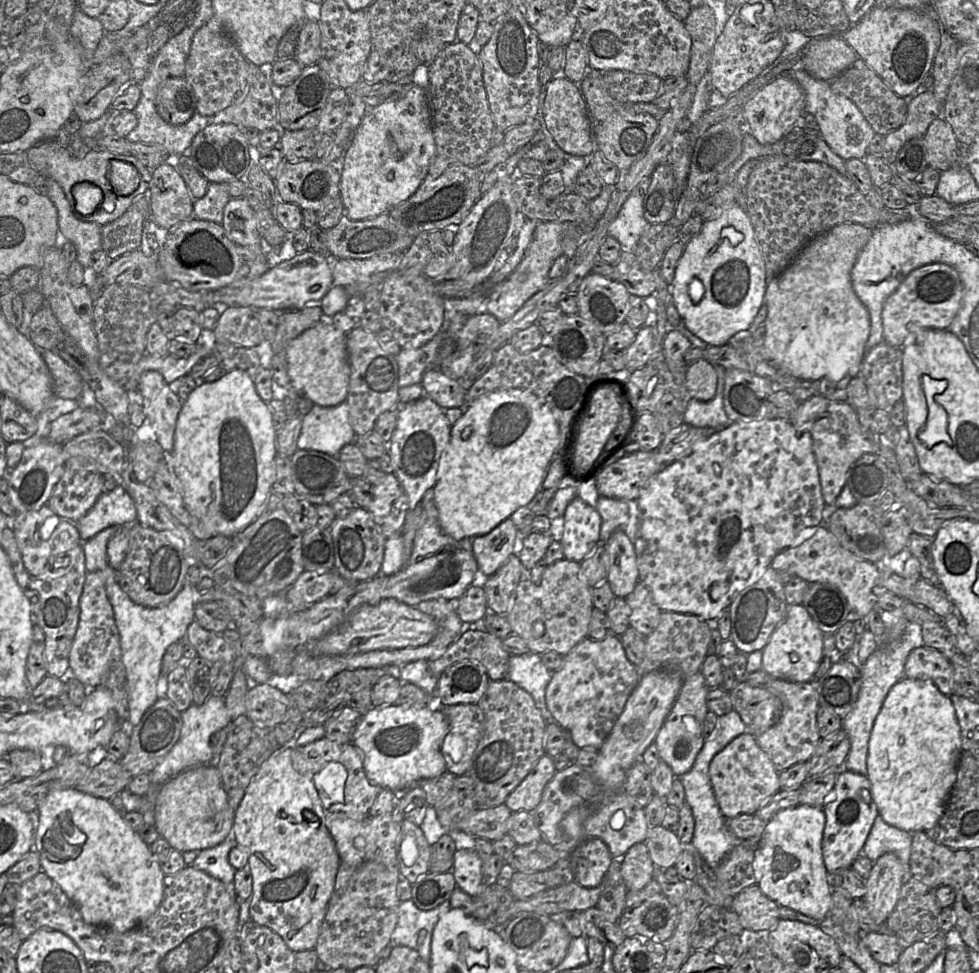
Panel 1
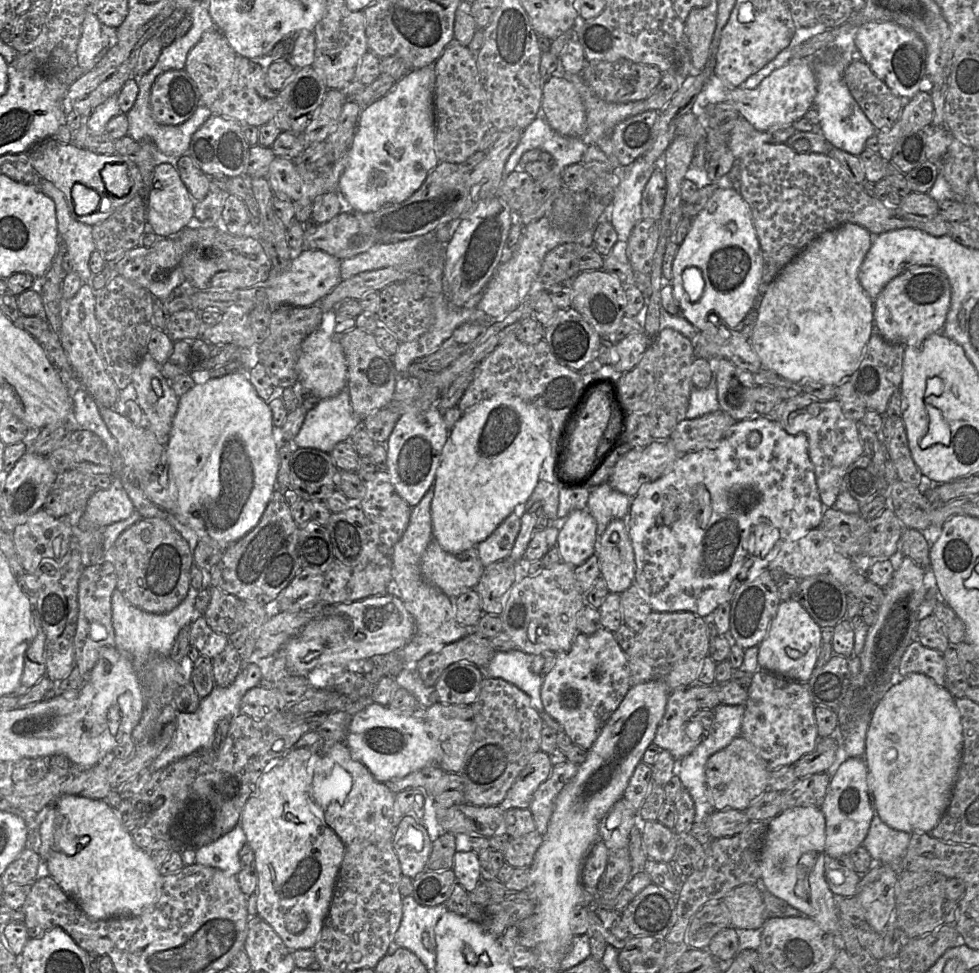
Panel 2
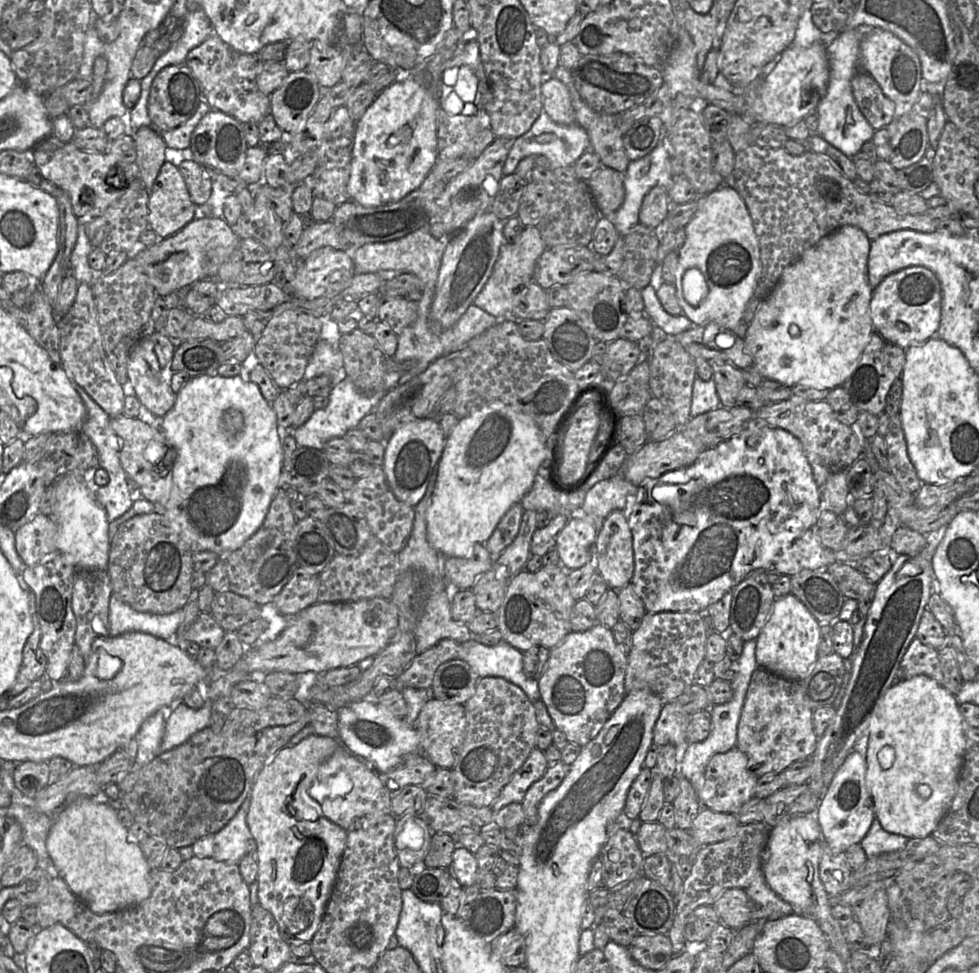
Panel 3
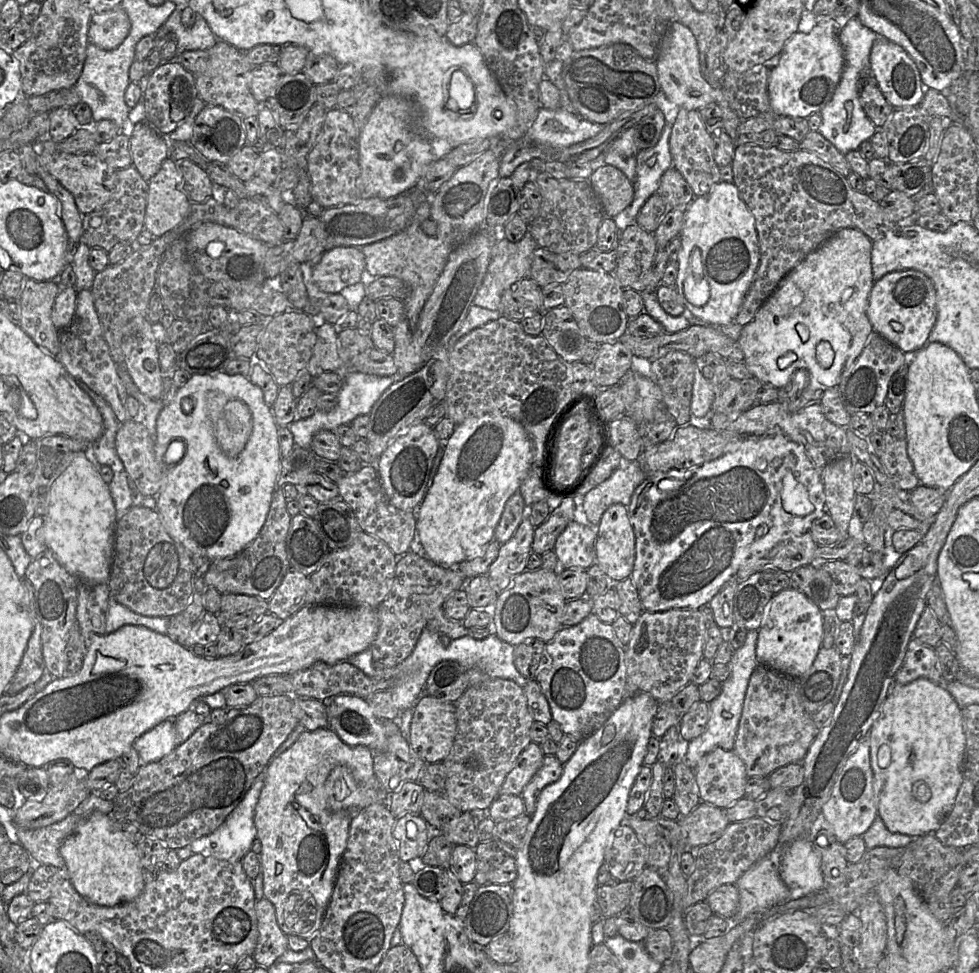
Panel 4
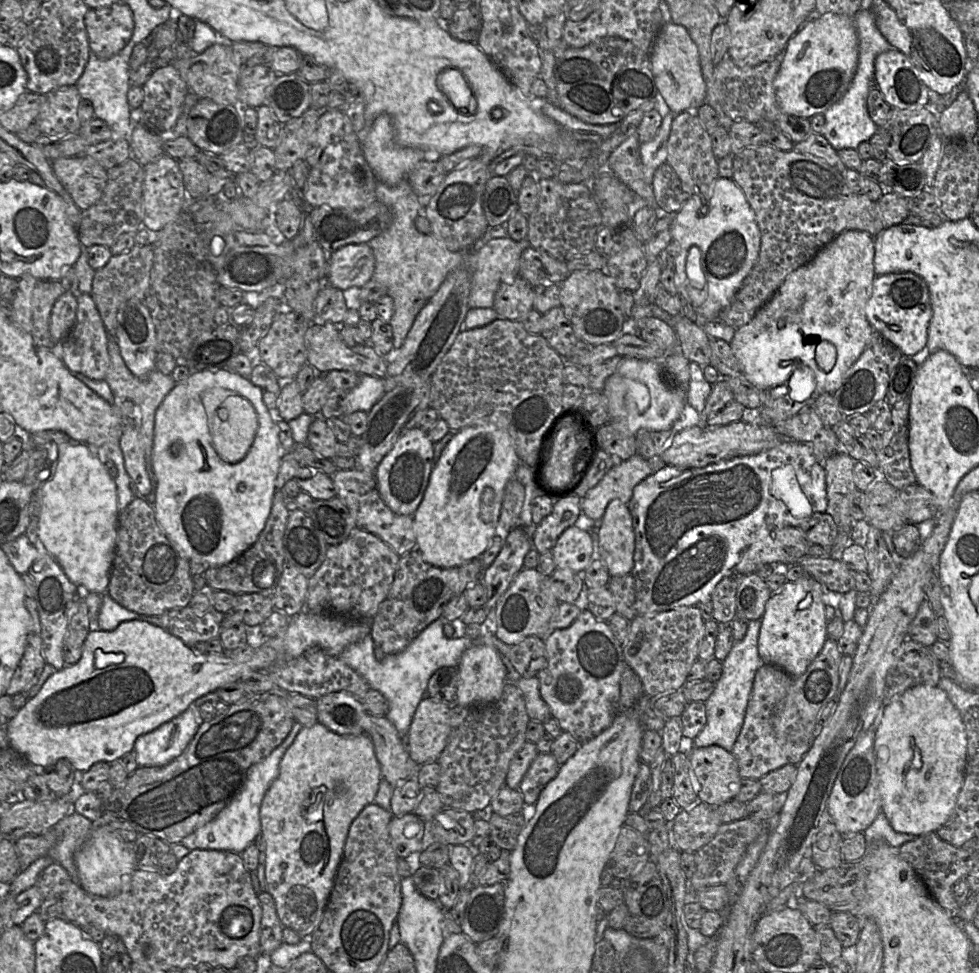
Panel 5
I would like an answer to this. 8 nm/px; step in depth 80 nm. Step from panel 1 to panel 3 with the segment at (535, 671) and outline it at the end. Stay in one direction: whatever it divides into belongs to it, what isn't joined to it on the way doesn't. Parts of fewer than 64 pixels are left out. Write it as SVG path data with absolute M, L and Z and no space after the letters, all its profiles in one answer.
M474 638L460 643L457 659L467 662L480 678L501 677L520 687L531 702L541 699L538 680L524 674L523 652L503 638L496 646L486 646Z

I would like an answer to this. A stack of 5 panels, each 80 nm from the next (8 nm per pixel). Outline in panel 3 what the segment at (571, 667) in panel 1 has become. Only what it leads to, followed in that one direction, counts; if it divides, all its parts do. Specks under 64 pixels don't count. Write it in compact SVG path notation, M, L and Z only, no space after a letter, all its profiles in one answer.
M600 623L586 631L571 631L558 645L550 649L546 668L538 679L538 688L541 700L554 721L556 729L562 731L569 742L580 747L588 744L597 736L606 721L621 704L626 695L627 664L627 655L615 642L612 630Z

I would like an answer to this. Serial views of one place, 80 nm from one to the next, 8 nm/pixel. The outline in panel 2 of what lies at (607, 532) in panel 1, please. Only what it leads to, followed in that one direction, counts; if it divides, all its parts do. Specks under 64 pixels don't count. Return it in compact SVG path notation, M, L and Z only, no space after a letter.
M608 482L591 489L586 509L596 521L597 540L611 520L625 517L630 505L631 497L615 490Z

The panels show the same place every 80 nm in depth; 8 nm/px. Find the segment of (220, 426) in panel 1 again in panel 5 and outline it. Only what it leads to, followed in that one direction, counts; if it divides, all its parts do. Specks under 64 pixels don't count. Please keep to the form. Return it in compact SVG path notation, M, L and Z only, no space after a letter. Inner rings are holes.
M227 369L191 374L185 382L177 383L165 396L155 414L152 466L156 476L154 511L157 523L166 537L191 562L204 562L209 567L219 567L232 562L257 541L265 527L276 491L275 483L281 458L282 448L277 418L265 405L259 387L255 386L249 378ZM210 389L225 390L233 393L233 396L247 399L256 409L259 418L256 436L246 457L239 463L226 463L214 448L202 402L203 393ZM176 441L183 444L183 453L174 457L170 453L170 447Z

